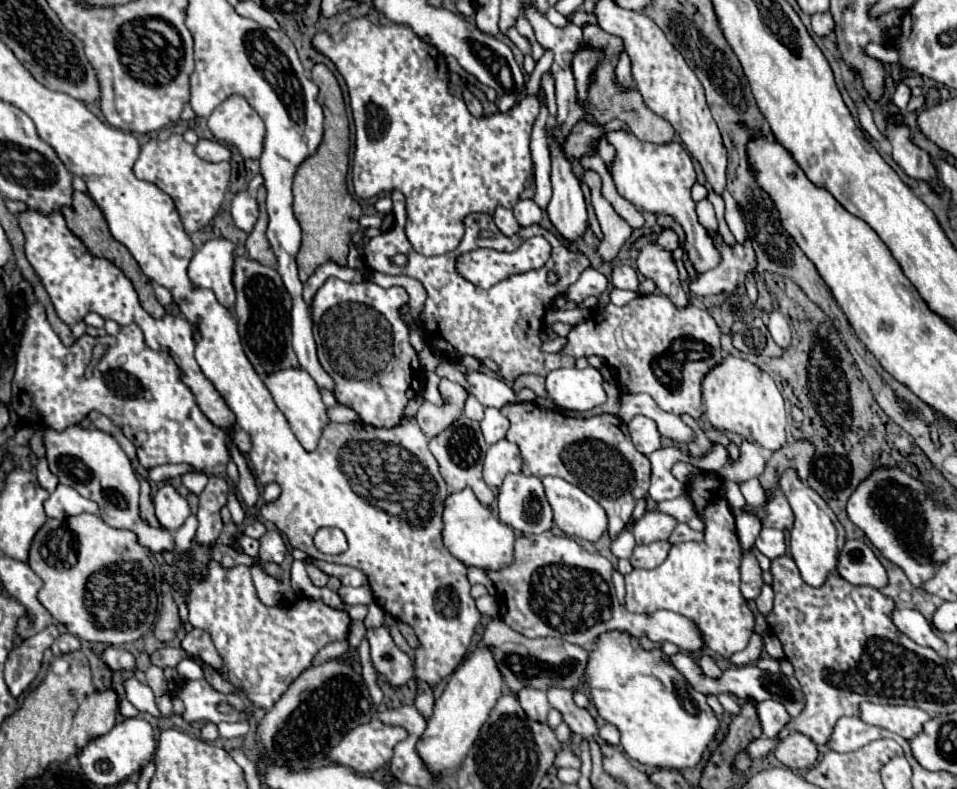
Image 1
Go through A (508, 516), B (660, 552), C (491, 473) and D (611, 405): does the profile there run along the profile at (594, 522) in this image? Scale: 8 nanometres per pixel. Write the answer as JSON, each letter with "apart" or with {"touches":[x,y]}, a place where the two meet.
{"A":{"touches":[547,500]},"B":"apart","C":"apart","D":"apart"}

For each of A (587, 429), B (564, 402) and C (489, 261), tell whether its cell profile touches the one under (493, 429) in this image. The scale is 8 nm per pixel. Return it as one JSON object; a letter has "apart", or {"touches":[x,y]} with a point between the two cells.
{"A":{"touches":[507,419]},"B":"apart","C":"apart"}

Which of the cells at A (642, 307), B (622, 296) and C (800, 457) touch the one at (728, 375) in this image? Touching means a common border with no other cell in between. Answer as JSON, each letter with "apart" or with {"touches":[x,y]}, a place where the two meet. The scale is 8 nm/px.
{"A":{"touches":[702,381]},"B":"apart","C":{"touches":[781,446]}}

